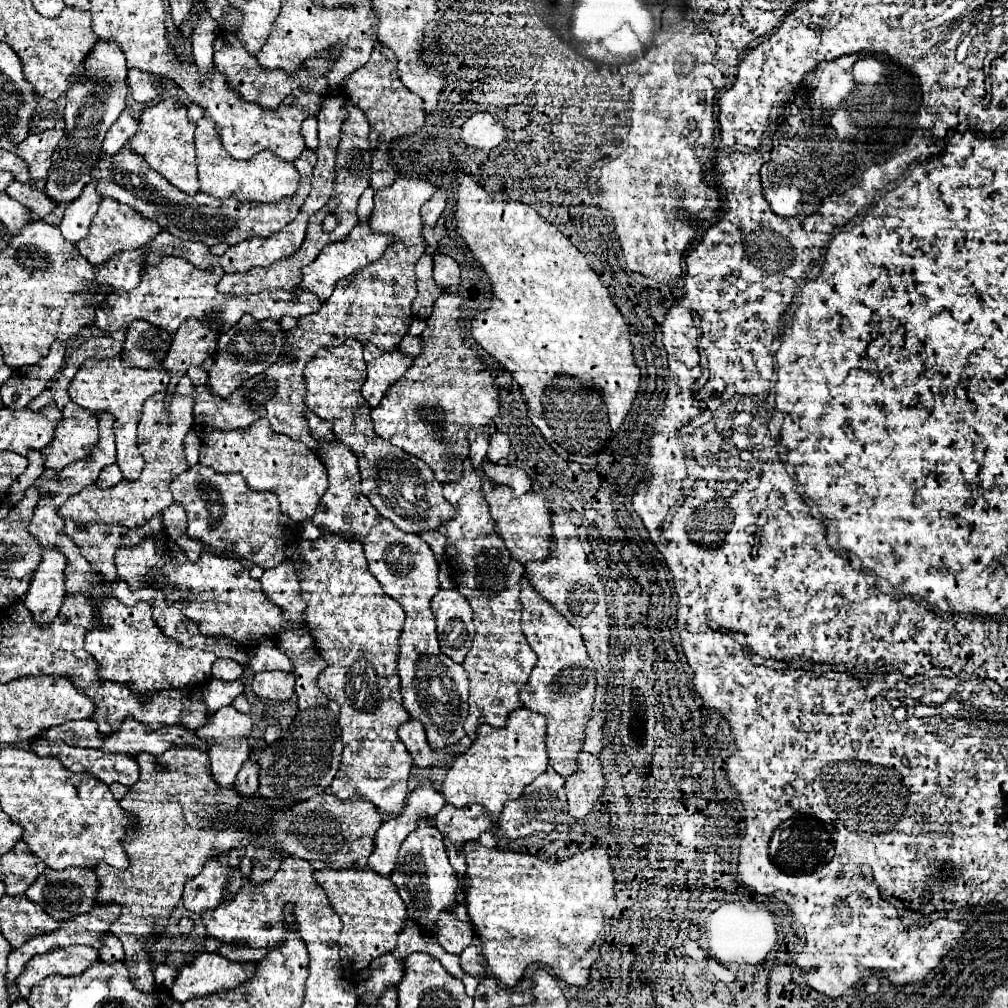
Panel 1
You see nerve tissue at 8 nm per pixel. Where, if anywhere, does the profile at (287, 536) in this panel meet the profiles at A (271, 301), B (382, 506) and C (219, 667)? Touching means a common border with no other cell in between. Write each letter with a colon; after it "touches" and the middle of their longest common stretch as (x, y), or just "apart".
A: apart
B: apart
C: apart

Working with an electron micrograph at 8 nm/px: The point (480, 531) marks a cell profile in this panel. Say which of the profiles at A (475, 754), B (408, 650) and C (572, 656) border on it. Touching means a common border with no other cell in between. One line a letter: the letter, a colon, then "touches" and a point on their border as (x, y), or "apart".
A: touches (494, 725)
B: touches (468, 696)
C: touches (525, 639)

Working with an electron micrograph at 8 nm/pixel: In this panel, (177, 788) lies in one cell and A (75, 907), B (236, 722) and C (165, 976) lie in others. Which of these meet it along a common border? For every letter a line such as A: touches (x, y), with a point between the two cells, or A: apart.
A: touches (97, 885)
B: touches (213, 776)
C: touches (154, 978)

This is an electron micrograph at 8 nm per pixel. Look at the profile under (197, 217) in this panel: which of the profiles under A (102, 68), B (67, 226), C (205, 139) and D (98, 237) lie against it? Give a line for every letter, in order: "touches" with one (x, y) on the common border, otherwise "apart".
A: touches (98, 161)
B: touches (97, 187)
C: touches (279, 200)
D: touches (134, 210)

